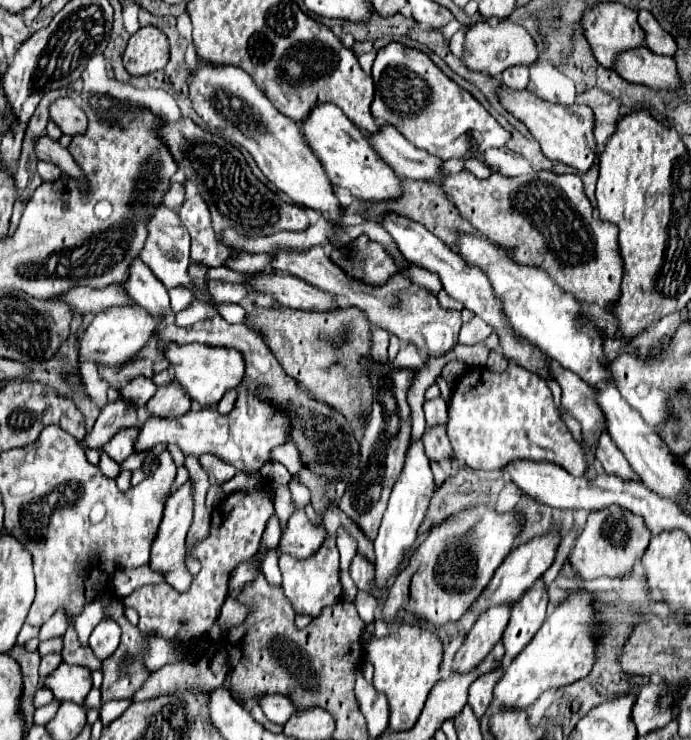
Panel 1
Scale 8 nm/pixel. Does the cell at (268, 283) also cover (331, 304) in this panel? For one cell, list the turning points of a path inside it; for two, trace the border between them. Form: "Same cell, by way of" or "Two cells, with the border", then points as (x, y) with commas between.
Same cell, by way of (296, 290), (317, 300)

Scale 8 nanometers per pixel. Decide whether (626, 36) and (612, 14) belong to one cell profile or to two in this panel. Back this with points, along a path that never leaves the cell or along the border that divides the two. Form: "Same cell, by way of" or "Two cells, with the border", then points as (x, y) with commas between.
Same cell, by way of (617, 9)

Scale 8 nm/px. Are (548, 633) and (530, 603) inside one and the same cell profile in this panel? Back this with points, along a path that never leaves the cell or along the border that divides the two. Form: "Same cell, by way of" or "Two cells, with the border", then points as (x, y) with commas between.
Two cells, with the border (504, 666), (511, 663), (525, 649), (525, 646), (531, 643), (533, 636), (545, 623), (546, 615), (550, 608)

